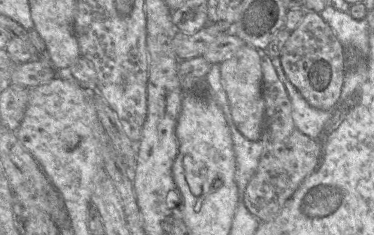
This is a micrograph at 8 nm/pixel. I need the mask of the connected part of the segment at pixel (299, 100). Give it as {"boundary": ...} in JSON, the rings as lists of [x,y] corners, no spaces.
{"boundary":[[[271,58],[271,62],[289,95],[295,127],[311,139],[319,140],[325,125],[332,117],[332,111],[319,110],[311,107],[286,77],[280,58]]]}

